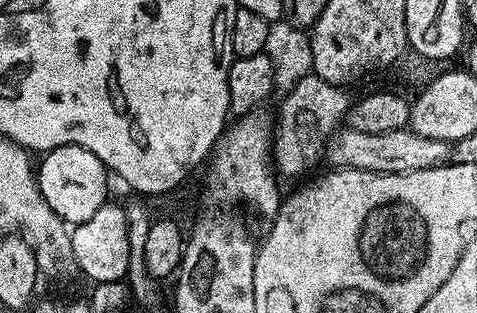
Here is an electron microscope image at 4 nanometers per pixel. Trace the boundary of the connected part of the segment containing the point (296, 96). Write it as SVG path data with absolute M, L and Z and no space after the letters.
M313 73L306 75L287 93L276 111L275 136L272 144L272 162L277 174L302 175L309 167L323 162L327 140L341 126L352 102L346 89L339 84L324 81Z

